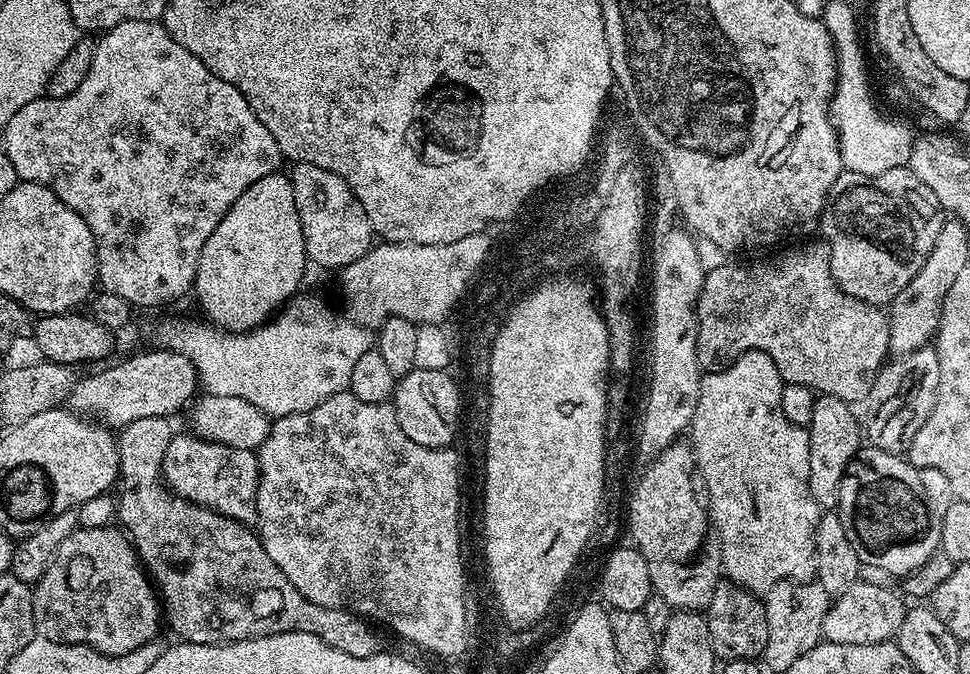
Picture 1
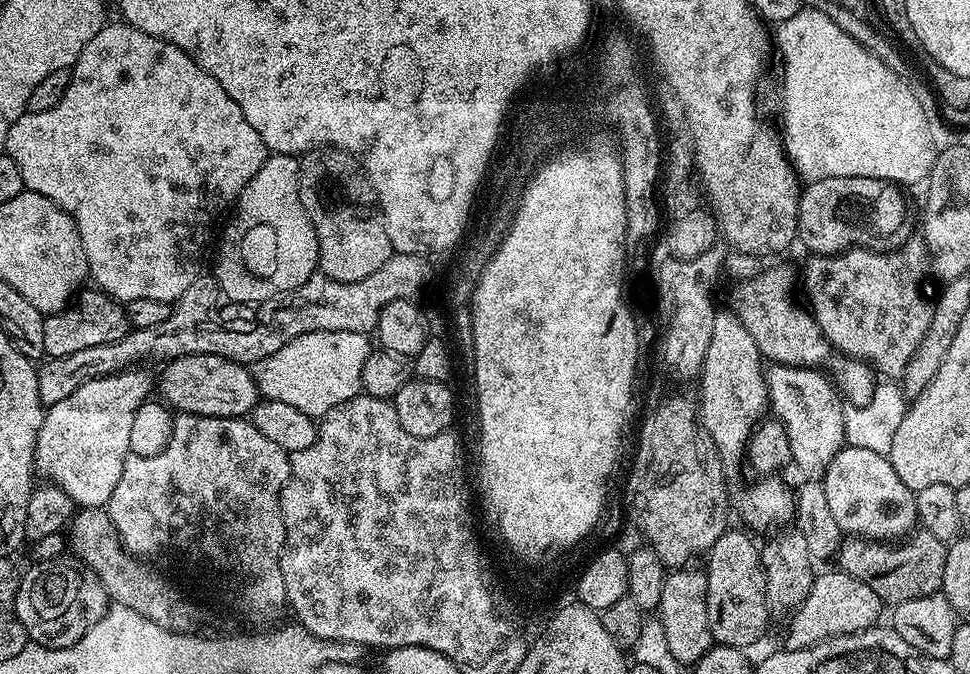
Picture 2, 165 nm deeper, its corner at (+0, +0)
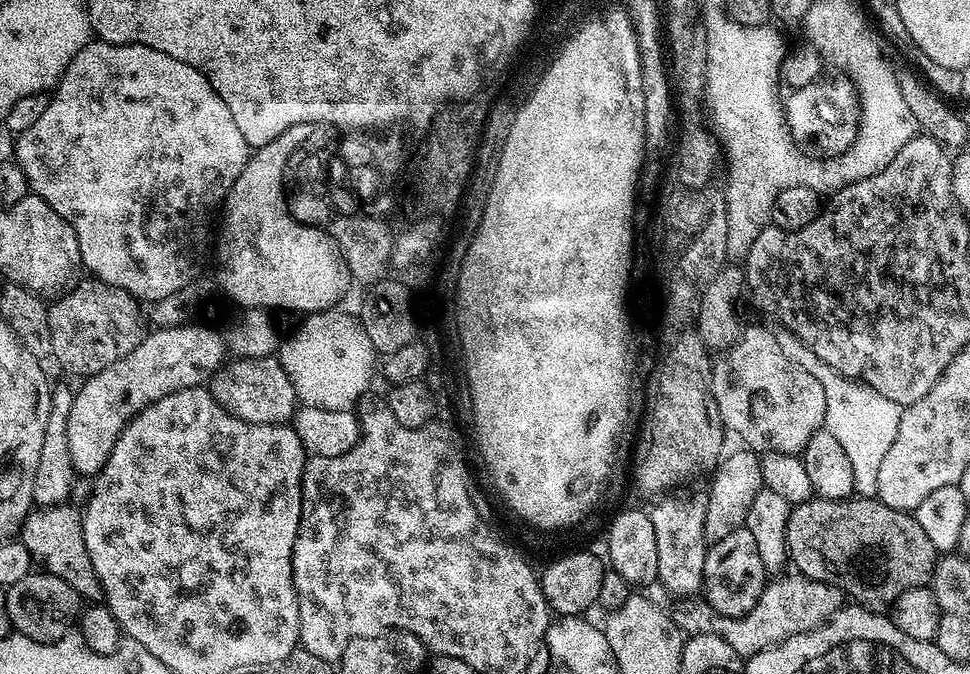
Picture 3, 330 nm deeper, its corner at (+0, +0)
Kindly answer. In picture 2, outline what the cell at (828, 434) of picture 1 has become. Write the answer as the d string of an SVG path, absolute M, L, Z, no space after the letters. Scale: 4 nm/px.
M772 364L767 369L768 403L770 412L780 425L786 430L786 438L792 459L791 467L796 467L801 472L804 480L819 481L824 471L834 462L834 454L838 454L846 446L844 439L844 411L841 399L838 397L832 382L823 371L815 368L795 368L789 364Z

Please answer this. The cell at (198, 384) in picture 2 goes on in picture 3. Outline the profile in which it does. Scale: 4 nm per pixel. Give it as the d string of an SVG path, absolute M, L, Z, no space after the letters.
M275 355L261 360L236 358L233 364L225 363L210 377L210 391L227 412L251 424L283 424L291 421L298 408L296 391L286 378Z

